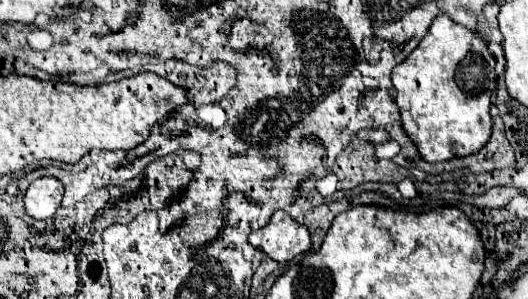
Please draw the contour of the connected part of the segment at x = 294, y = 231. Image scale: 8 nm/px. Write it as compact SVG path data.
M275 211L265 227L249 235L249 243L273 261L285 263L309 251L311 235L305 225L291 219L285 211Z

